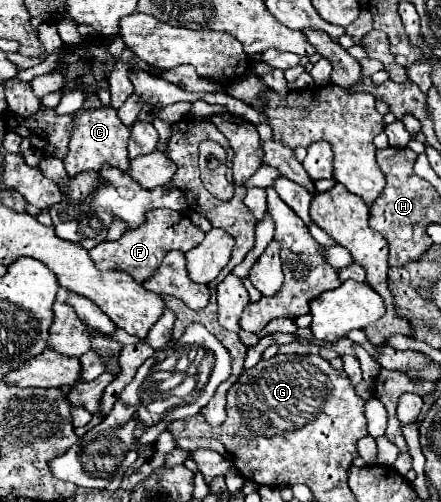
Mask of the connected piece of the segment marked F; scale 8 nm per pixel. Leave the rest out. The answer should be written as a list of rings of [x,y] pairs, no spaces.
[[[150,210],[146,214],[146,222],[140,228],[124,232],[116,242],[108,242],[108,240],[100,242],[98,246],[94,246],[90,250],[90,258],[96,262],[96,266],[100,270],[108,270],[108,268],[126,270],[128,274],[134,276],[134,280],[138,284],[142,284],[150,276],[154,276],[154,272],[158,272],[162,258],[170,250],[188,252],[188,250],[196,248],[204,236],[206,234],[198,226],[194,226],[186,214],[178,214],[174,210]]]

